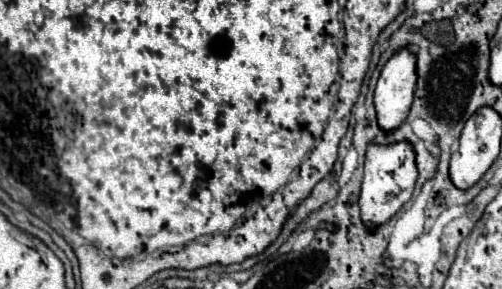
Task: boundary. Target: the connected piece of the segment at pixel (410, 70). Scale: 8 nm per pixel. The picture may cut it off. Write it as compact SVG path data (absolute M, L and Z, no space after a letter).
M400 49L382 69L374 91L378 127L384 133L398 129L412 105L416 87L416 59L408 49Z

